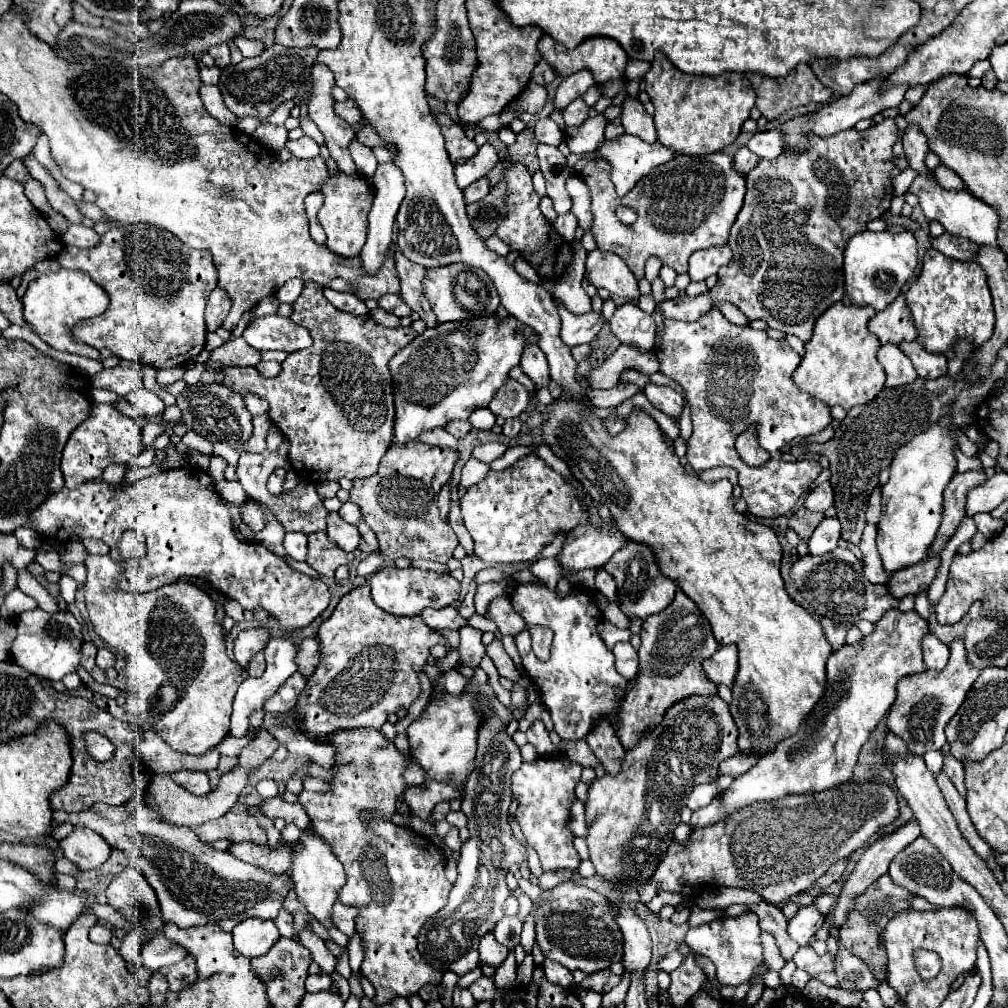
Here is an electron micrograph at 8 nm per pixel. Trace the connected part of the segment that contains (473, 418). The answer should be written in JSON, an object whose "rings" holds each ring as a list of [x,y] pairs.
{"rings":[[[478,407],[472,415],[470,415],[470,423],[474,429],[482,429],[482,431],[490,431],[496,423],[496,415],[488,409],[488,407]]]}

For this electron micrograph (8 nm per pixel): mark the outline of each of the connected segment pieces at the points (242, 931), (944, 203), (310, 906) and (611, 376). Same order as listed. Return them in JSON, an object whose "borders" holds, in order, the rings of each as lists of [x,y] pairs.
{"borders":[[[[246,919],[238,923],[232,931],[234,947],[246,957],[260,957],[270,951],[270,947],[280,939],[280,931],[274,921],[266,919]]],[[[928,171],[926,175],[916,175],[916,179],[910,185],[910,193],[914,193],[920,199],[920,207],[924,215],[930,221],[940,221],[948,233],[966,237],[974,241],[976,245],[990,245],[996,247],[996,231],[998,231],[998,213],[988,207],[982,199],[974,197],[968,189],[962,191],[946,191],[944,187],[938,187],[934,175]]],[[[304,833],[298,839],[298,845],[294,849],[294,857],[292,857],[292,879],[294,879],[294,891],[298,901],[308,909],[308,913],[328,929],[328,935],[334,943],[338,943],[340,947],[348,945],[348,937],[344,933],[340,933],[334,925],[332,925],[332,905],[338,901],[338,891],[344,887],[346,883],[346,875],[344,875],[344,867],[342,863],[334,857],[330,845],[326,841],[322,841],[320,837],[314,837],[310,833]]],[[[620,345],[596,369],[586,373],[582,381],[586,383],[586,387],[610,389],[610,387],[618,385],[622,373],[628,371],[628,369],[640,371],[644,375],[652,375],[652,373],[658,371],[658,359],[656,359],[656,355],[652,351],[642,353],[642,351],[634,349],[634,347]]]]}

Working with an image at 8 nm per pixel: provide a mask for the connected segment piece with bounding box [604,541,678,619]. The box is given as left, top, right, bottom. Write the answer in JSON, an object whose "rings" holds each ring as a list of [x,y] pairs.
{"rings":[[[630,541],[626,547],[622,547],[620,551],[616,551],[610,559],[610,563],[604,565],[604,569],[616,579],[616,585],[618,585],[618,599],[620,599],[620,609],[632,617],[640,617],[640,619],[646,619],[648,615],[654,615],[654,613],[660,613],[664,611],[664,607],[668,607],[678,591],[676,583],[668,577],[664,577],[656,565],[656,559],[650,551],[650,547],[642,545],[642,543],[634,543]]]}

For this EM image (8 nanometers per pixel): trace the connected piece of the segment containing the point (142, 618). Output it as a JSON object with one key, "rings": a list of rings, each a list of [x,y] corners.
{"rings":[[[88,555],[84,565],[88,569],[88,579],[84,585],[86,607],[94,631],[110,647],[120,649],[128,655],[128,697],[124,703],[124,711],[140,715],[144,721],[148,721],[162,737],[162,741],[178,753],[204,755],[206,751],[214,749],[228,735],[232,699],[238,685],[242,683],[242,669],[226,655],[222,627],[214,621],[214,601],[202,589],[188,581],[176,581],[150,593],[120,591],[116,587],[116,577],[122,567],[114,559],[110,559],[110,555]]]}

